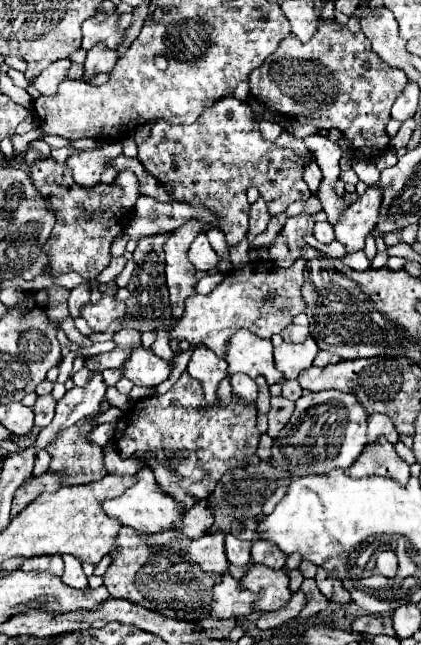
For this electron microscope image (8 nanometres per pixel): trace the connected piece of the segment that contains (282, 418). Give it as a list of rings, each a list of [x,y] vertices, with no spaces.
[[[275,396],[271,398],[271,410],[269,410],[269,436],[277,438],[281,428],[289,422],[291,414],[295,410],[295,402],[283,398],[283,396]]]

